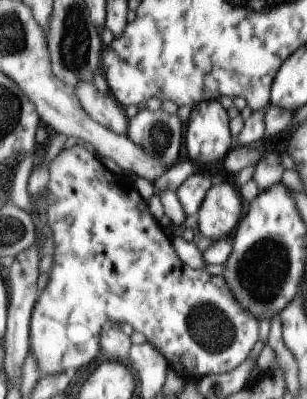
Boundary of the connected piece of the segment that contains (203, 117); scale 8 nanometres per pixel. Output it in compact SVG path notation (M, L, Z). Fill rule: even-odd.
M215 100L191 106L184 148L188 159L204 168L215 168L234 145L226 110Z

